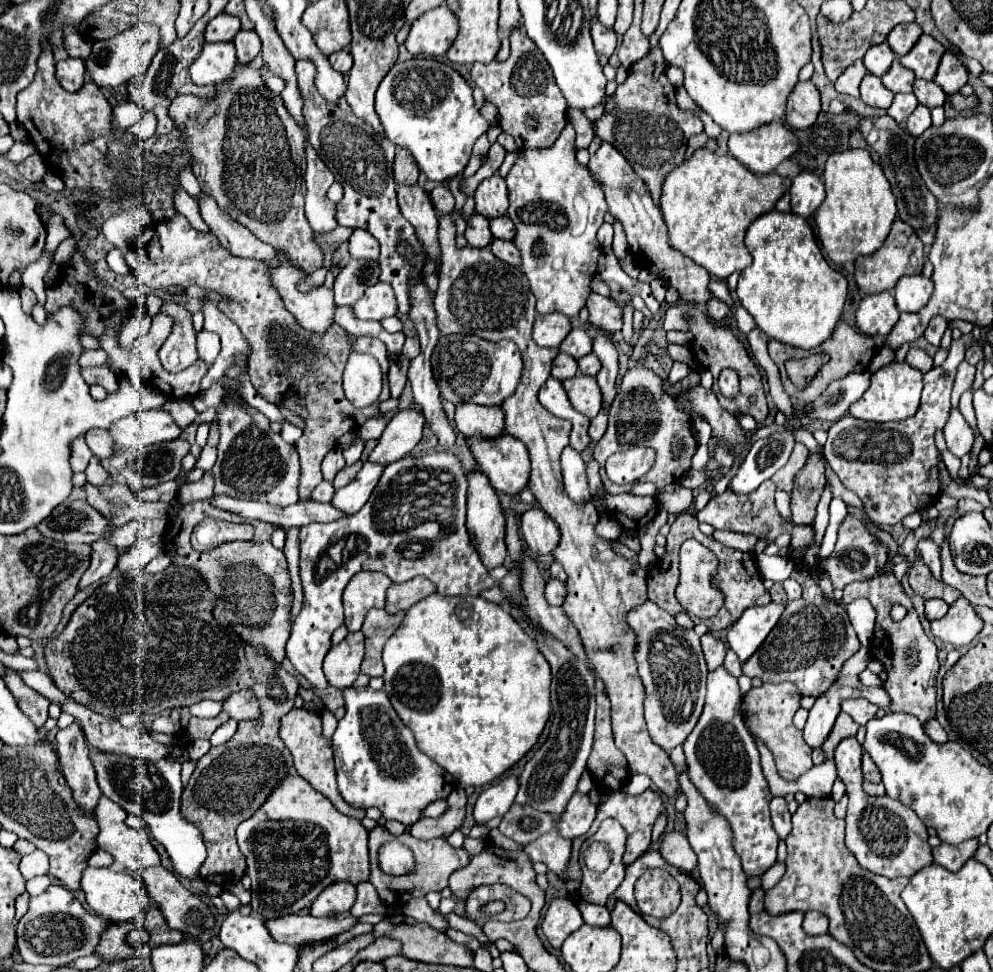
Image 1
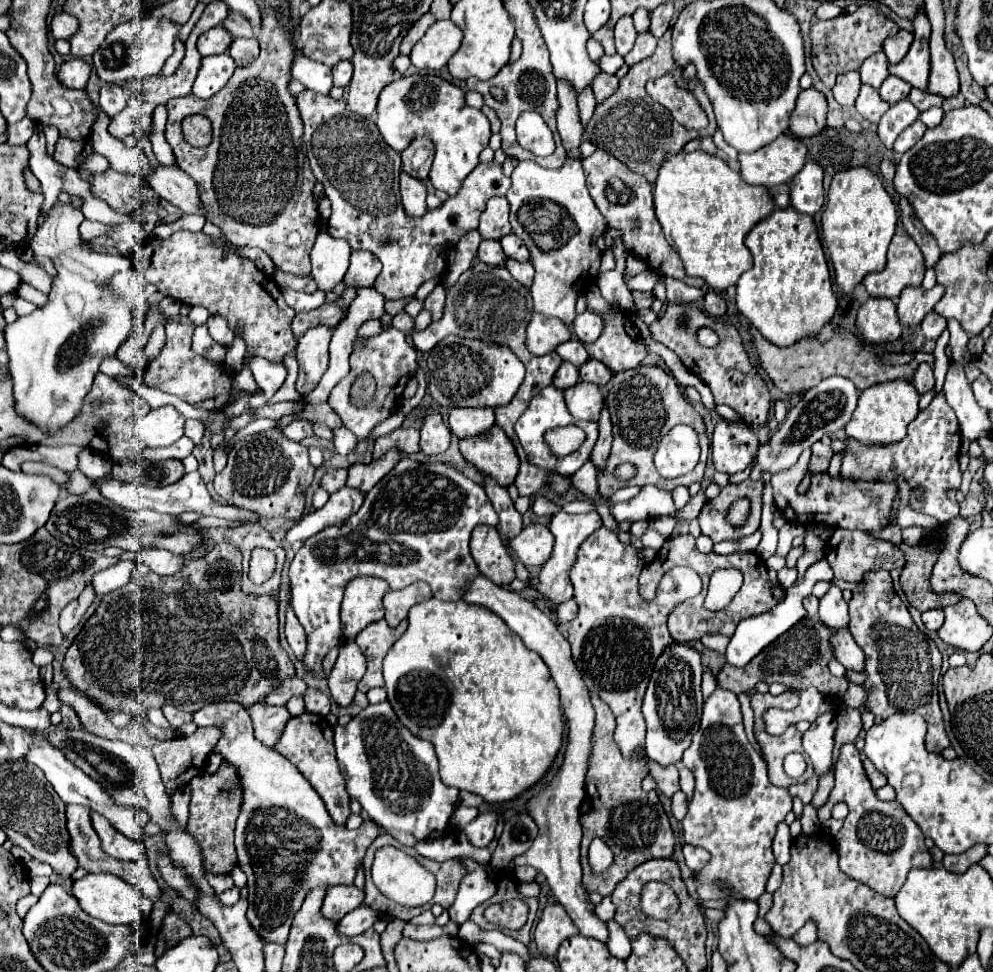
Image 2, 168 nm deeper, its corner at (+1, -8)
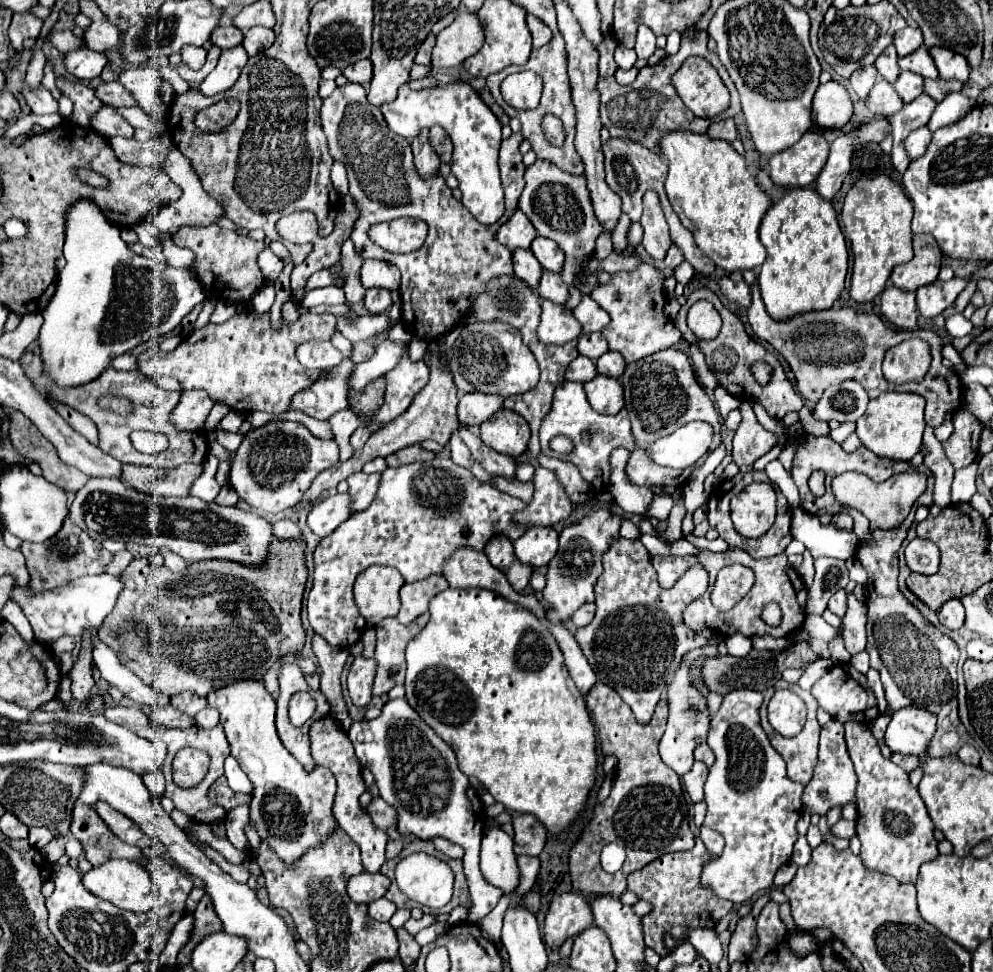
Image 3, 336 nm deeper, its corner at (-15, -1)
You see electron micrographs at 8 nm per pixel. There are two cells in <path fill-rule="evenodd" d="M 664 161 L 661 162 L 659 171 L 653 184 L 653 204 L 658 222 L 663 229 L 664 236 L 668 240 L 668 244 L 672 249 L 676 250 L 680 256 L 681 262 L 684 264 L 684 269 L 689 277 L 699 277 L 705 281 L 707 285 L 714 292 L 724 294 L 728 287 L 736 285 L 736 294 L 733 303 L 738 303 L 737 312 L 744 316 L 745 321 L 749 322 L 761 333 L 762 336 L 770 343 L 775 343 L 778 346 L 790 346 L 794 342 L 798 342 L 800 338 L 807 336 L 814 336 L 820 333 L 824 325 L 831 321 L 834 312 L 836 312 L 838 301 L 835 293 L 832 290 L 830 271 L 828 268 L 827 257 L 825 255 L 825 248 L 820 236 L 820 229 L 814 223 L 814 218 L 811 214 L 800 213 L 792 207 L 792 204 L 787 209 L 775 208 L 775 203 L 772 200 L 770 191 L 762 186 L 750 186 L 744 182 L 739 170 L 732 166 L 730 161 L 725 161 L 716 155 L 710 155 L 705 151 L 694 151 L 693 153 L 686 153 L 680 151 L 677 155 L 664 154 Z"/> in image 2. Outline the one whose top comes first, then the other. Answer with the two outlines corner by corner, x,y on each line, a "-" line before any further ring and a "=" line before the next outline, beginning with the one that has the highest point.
683,150
677,153
677,155
664,154
663,159
664,161
660,164
655,183
653,184
653,204
656,218
658,222
660,222
664,236
666,236
668,240
668,244
670,244
672,249
676,250
676,253
680,256
686,274
689,274
689,277
699,277
701,280
705,281
714,292
724,294
728,287
738,282
738,278
742,276
742,273
752,268
753,258
748,247
745,245
745,237
758,221
768,217
768,215
772,213
772,210
774,210
775,203
769,193
770,191
762,186
750,186
746,184
736,167
734,167
734,169
728,167
728,165
732,166
730,161
725,161
716,155
705,153
705,151
697,150
693,153
686,153
686,151
=
791,204
787,209
774,208
745,237
745,245
752,254
753,264
751,269
738,278
733,303
738,303
736,311
770,343
790,346
802,337
817,335
836,312
838,301
832,290
826,250
819,231
811,214
800,213

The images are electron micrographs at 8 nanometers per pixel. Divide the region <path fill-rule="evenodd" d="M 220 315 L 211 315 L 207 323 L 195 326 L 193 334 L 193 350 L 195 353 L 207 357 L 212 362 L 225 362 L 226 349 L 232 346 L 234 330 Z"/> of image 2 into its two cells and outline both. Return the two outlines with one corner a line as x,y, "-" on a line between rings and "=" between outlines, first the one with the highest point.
210,314
206,323
212,339
220,343
225,349
231,347
234,341
234,330
229,327
230,325
227,321
220,315
214,316
=
206,324
195,326
192,339
195,353
207,357
212,362
219,362
221,364
225,362
226,349
212,339

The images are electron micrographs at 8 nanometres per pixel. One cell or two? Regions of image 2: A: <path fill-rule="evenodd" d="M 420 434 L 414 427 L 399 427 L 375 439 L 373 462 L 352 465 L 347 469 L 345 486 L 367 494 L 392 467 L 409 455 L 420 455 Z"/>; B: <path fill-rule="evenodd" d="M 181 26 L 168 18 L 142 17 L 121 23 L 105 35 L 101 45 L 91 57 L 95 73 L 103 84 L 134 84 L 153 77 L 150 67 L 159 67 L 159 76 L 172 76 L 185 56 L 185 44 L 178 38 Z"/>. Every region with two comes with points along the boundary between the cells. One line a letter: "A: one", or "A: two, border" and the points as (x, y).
A: two, border (401, 457), (394, 449), (391, 449), (378, 460), (373, 461)
B: two, border (177, 37), (174, 41), (173, 51), (159, 67)

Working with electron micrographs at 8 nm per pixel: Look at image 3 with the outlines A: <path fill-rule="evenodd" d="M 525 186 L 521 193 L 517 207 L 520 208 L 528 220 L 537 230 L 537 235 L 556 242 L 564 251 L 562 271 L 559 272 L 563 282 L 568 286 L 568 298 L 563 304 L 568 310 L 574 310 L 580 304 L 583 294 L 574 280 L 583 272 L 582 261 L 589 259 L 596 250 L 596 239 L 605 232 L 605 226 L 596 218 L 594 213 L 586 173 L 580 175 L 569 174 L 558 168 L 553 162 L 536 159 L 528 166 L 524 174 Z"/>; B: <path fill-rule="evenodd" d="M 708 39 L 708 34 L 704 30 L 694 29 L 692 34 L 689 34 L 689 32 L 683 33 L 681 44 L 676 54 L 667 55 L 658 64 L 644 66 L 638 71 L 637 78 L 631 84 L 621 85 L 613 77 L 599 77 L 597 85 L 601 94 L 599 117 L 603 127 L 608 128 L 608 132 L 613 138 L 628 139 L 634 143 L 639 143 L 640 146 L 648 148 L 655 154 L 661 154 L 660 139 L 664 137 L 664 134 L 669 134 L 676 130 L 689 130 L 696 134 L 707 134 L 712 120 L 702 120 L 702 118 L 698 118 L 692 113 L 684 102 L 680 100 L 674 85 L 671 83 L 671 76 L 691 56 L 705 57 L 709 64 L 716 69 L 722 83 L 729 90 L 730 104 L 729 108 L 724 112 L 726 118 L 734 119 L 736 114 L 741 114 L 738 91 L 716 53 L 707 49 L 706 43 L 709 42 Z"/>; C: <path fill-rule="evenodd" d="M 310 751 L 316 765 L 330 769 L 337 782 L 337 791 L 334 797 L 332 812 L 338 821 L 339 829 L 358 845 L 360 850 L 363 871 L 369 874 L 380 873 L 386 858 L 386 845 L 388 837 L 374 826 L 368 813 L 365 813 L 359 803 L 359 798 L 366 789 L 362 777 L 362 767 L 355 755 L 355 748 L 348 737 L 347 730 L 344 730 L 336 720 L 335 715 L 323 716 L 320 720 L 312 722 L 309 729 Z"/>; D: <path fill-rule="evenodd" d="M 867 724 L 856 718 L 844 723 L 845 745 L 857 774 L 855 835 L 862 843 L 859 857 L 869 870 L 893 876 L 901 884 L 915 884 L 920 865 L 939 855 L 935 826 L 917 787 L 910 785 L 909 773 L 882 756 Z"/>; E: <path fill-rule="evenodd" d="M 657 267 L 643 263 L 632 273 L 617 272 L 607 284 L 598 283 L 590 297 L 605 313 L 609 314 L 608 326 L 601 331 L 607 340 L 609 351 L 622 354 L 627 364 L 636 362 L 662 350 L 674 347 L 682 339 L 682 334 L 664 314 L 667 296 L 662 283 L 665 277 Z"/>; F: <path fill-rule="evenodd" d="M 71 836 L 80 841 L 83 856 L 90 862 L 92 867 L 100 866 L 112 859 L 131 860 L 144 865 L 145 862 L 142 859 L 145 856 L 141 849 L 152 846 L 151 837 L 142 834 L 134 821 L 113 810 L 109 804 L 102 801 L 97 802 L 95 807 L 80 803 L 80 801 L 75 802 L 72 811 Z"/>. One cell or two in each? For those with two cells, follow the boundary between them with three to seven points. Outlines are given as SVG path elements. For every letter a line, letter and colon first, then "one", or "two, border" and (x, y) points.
A: one
B: one
C: one
D: one
E: one
F: two, border (95, 807), (94, 810), (113, 833), (122, 841), (140, 849)

